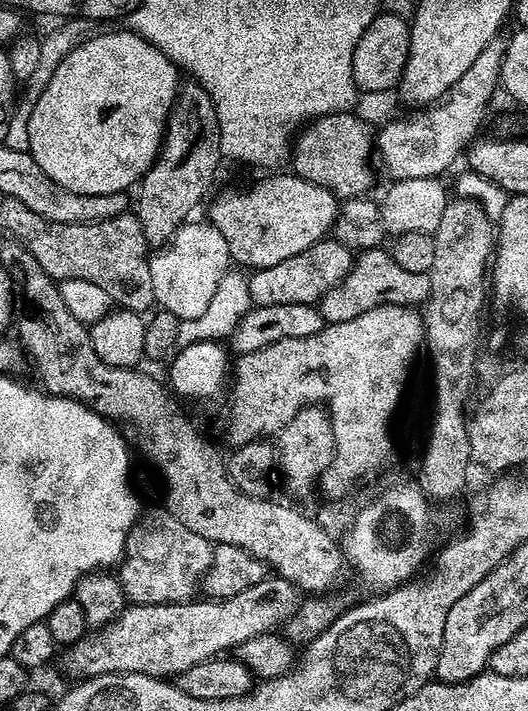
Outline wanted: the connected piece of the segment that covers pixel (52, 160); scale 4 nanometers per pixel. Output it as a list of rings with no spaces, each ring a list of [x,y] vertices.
[[[131,30],[123,31],[104,32],[101,36],[89,35],[81,40],[72,52],[66,54],[54,72],[53,78],[50,79],[50,84],[46,86],[46,90],[38,98],[33,116],[29,120],[29,151],[34,162],[38,162],[38,166],[42,166],[42,170],[46,170],[46,174],[50,174],[50,178],[54,178],[54,182],[58,182],[58,186],[66,186],[66,190],[70,190],[74,194],[114,194],[115,192],[128,192],[131,189],[131,184],[139,185],[153,164],[156,163],[156,157],[164,143],[165,129],[170,119],[168,111],[171,108],[173,111],[174,105],[177,103],[177,65],[173,64],[172,59],[166,54],[162,54],[162,50],[155,48],[149,40],[144,40]]]

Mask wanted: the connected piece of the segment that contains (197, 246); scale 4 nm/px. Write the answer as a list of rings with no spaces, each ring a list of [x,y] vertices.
[[[212,223],[181,225],[170,243],[151,257],[150,276],[154,278],[156,304],[176,316],[177,321],[198,318],[206,313],[218,284],[230,272],[228,264],[232,263],[230,246]]]

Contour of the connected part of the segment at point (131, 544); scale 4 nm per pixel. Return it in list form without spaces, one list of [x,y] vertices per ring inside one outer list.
[[[167,511],[159,512],[157,516],[145,515],[133,528],[118,568],[118,579],[124,587],[125,597],[132,604],[182,604],[189,601],[197,595],[212,564],[214,548],[210,541],[202,538],[202,534],[194,534],[194,530],[186,530],[186,526]]]

